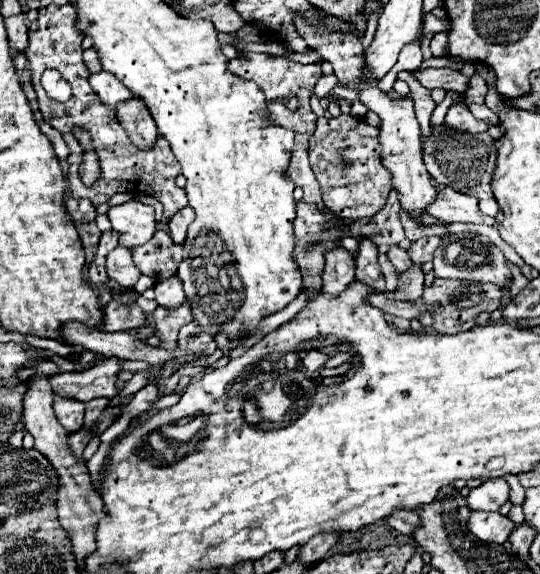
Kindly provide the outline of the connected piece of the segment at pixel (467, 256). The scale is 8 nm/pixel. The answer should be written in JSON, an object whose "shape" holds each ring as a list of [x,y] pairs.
{"shape":[[[459,234],[459,236],[443,238],[439,248],[435,250],[433,272],[439,278],[491,282],[501,288],[505,288],[513,280],[513,274],[507,266],[507,258],[503,256],[503,252],[487,236],[481,236],[481,234]]]}

